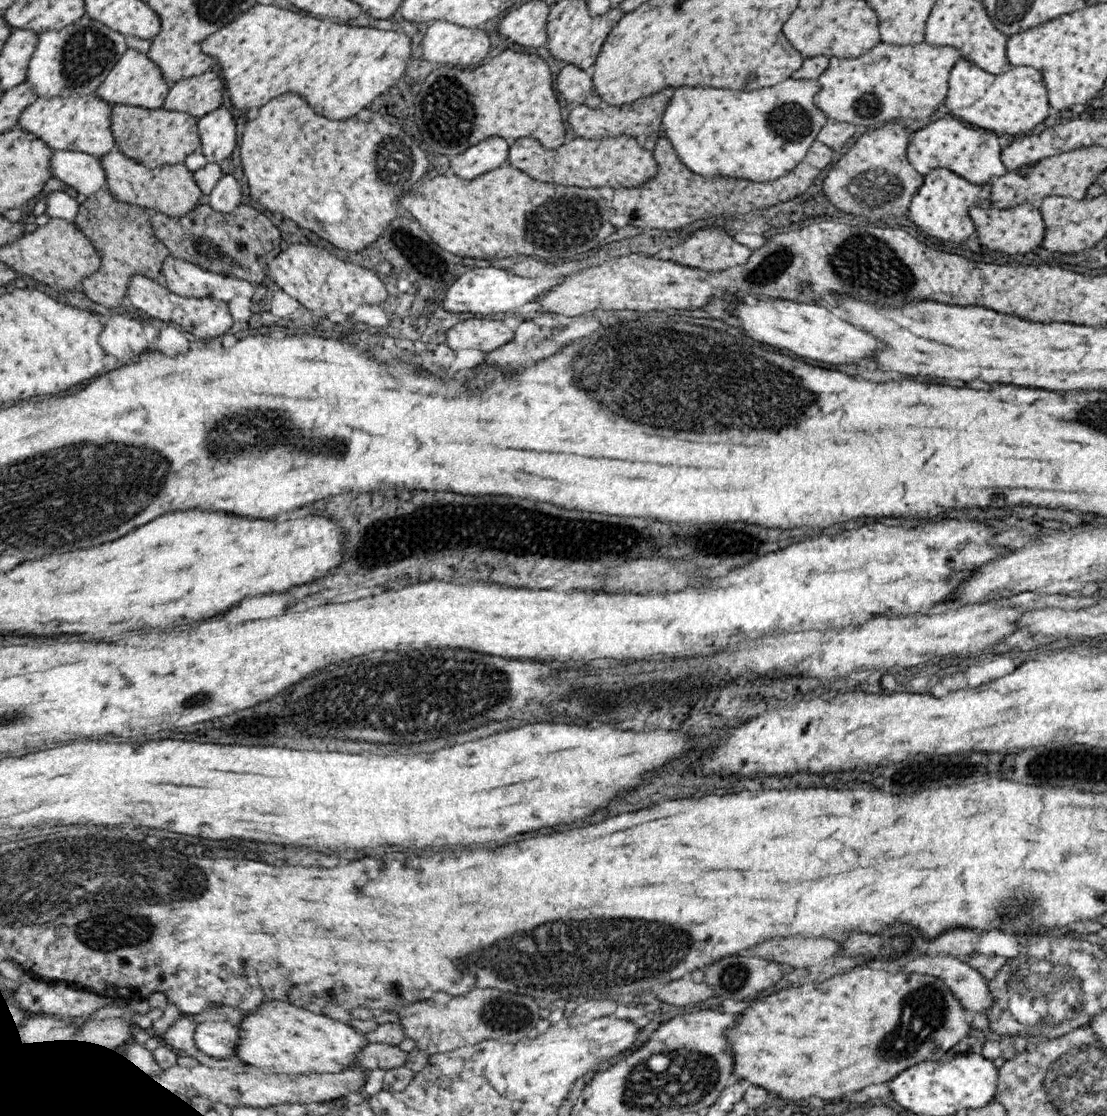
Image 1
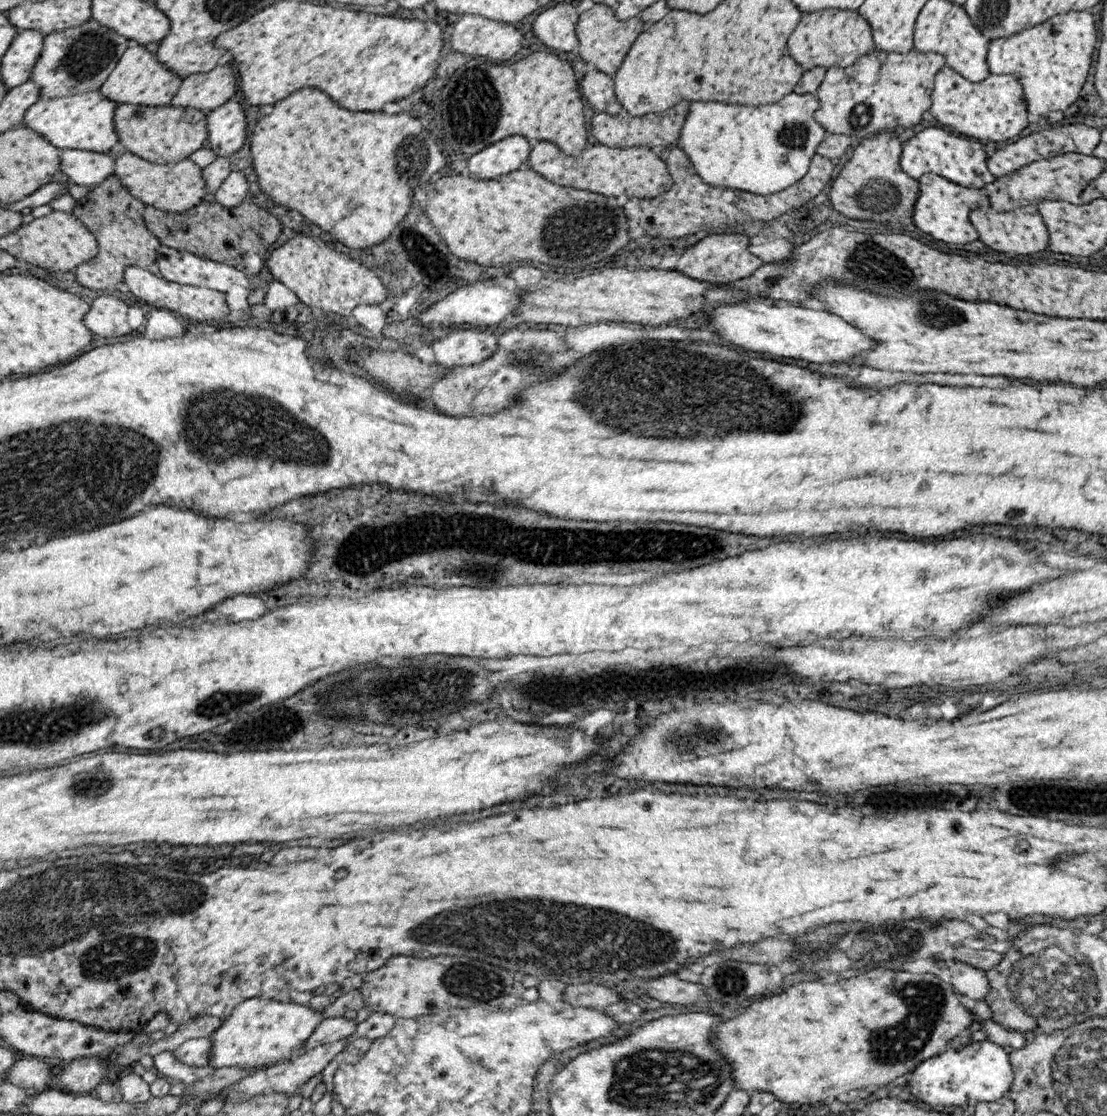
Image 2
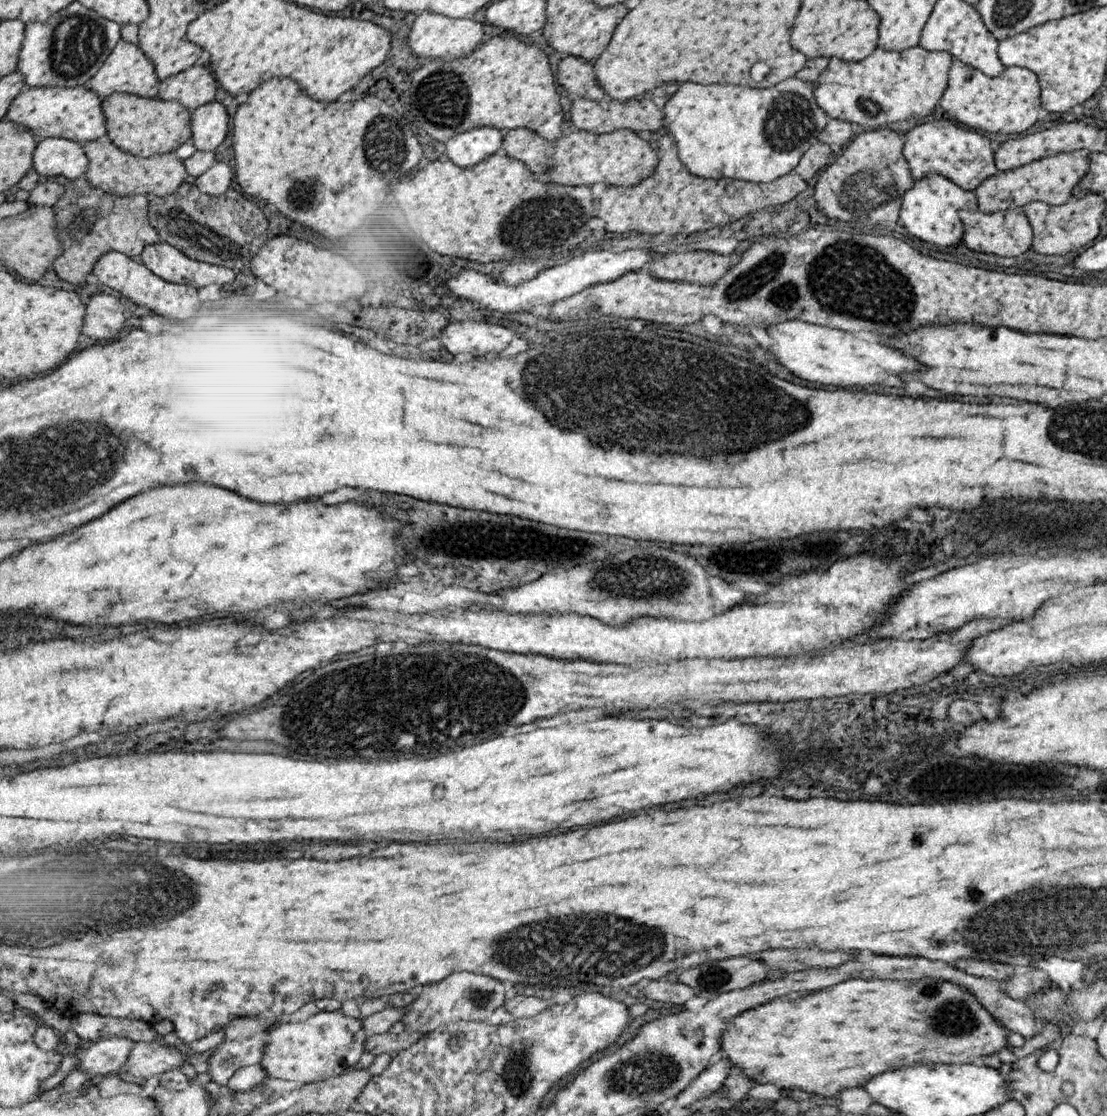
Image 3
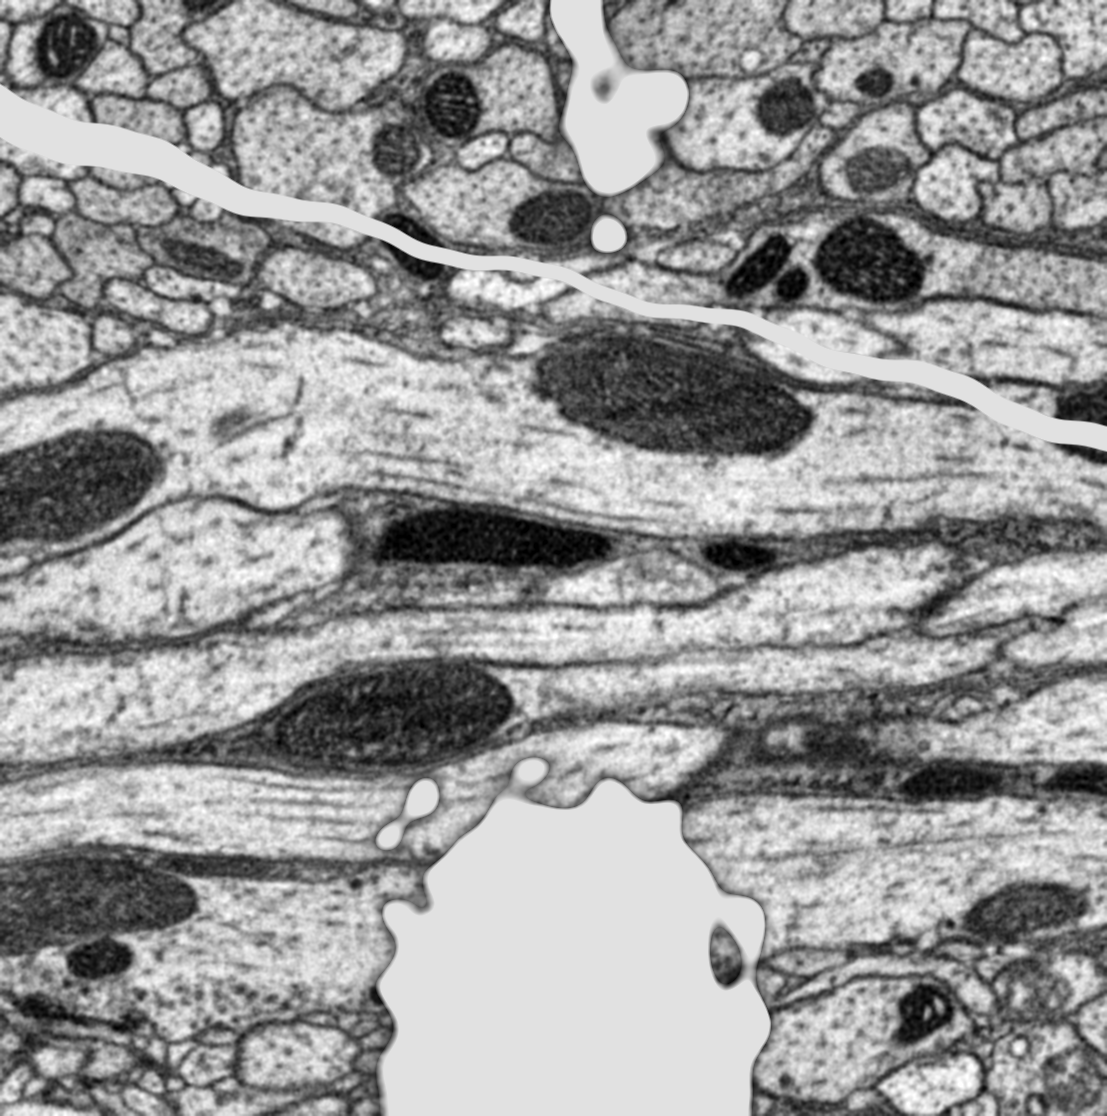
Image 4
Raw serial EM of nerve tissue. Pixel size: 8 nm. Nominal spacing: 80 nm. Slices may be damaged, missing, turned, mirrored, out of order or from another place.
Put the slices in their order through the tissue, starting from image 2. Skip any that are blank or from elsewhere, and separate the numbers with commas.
2, 1, 4, 3

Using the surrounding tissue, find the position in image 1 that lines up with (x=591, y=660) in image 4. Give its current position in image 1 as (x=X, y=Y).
(x=602, y=654)

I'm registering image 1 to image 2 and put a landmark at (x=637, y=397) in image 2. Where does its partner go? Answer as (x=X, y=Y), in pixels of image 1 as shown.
(x=654, y=383)

